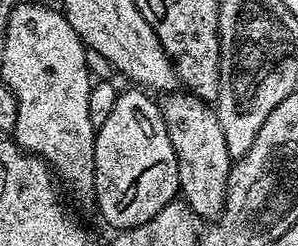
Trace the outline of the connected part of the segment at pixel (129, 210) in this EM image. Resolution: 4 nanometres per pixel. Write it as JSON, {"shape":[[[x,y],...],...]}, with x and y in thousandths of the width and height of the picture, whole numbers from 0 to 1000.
{"shape":[[[409,366],[393,378],[376,455],[315,541],[315,829],[332,870],[383,923],[383,935],[453,927],[497,902],[497,886],[537,870],[537,854],[550,854],[550,837],[564,837],[564,821],[601,793],[591,626],[577,610],[577,577],[550,512],[534,411],[487,370],[436,370],[450,374]]]}

